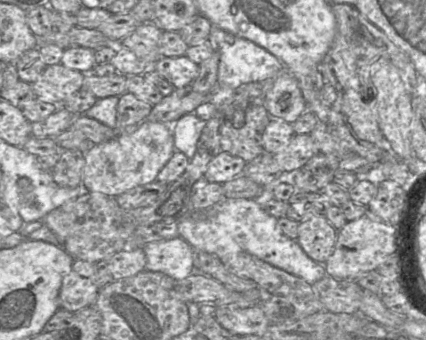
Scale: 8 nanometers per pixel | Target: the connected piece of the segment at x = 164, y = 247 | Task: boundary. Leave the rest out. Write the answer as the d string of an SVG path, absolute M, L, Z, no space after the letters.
M182 237L156 240L144 244L146 269L162 272L175 280L194 273L195 249Z

